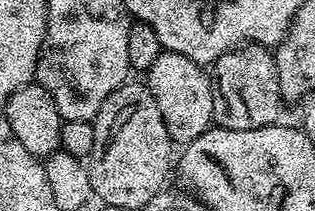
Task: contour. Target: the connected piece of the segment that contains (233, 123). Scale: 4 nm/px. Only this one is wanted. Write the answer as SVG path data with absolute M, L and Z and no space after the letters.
M248 44L221 55L213 64L213 86L221 103L215 108L214 125L248 130L273 126L280 121L277 68L274 53L268 47Z

